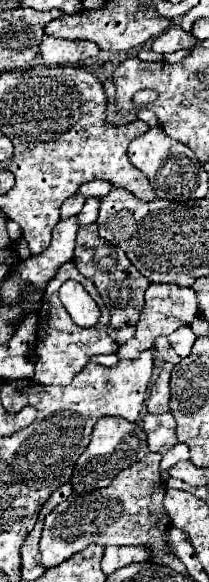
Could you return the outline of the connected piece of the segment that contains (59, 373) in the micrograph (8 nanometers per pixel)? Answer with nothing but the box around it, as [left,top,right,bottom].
[33,262,117,384]

